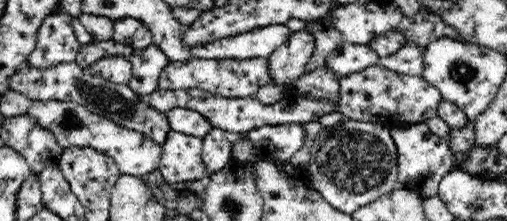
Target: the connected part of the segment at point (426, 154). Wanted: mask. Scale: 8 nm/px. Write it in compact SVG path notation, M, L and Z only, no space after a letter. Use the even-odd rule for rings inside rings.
M426 123L395 126L390 133L398 154L398 187L415 191L424 200L437 195L441 178L458 167L448 142L431 132Z

